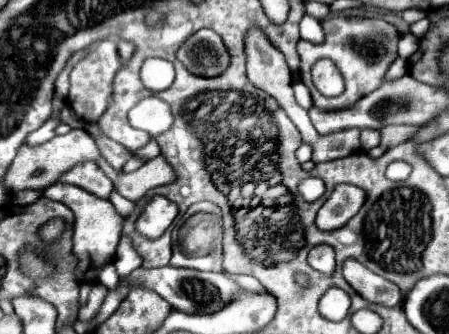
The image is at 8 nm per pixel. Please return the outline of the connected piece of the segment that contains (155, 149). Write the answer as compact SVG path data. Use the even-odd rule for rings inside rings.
M153 138L146 146L132 153L133 156L136 156L137 158L142 158L146 161L158 156L159 154L160 148Z

